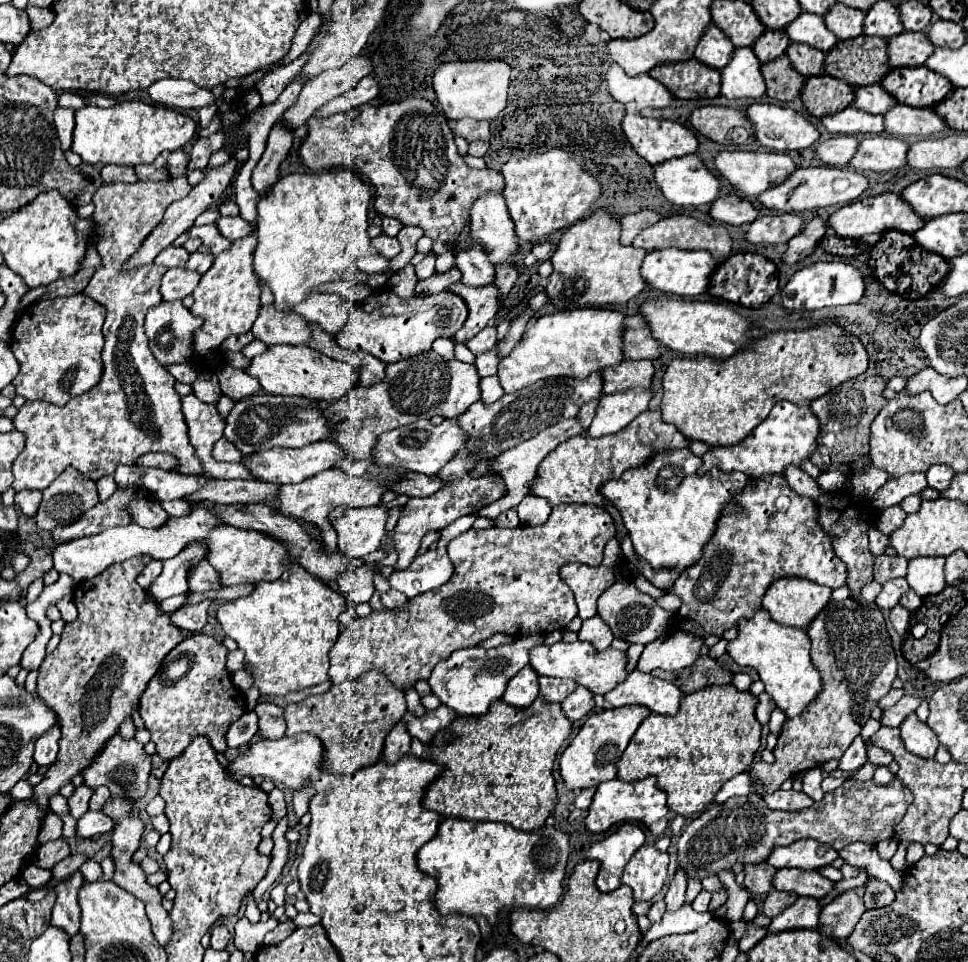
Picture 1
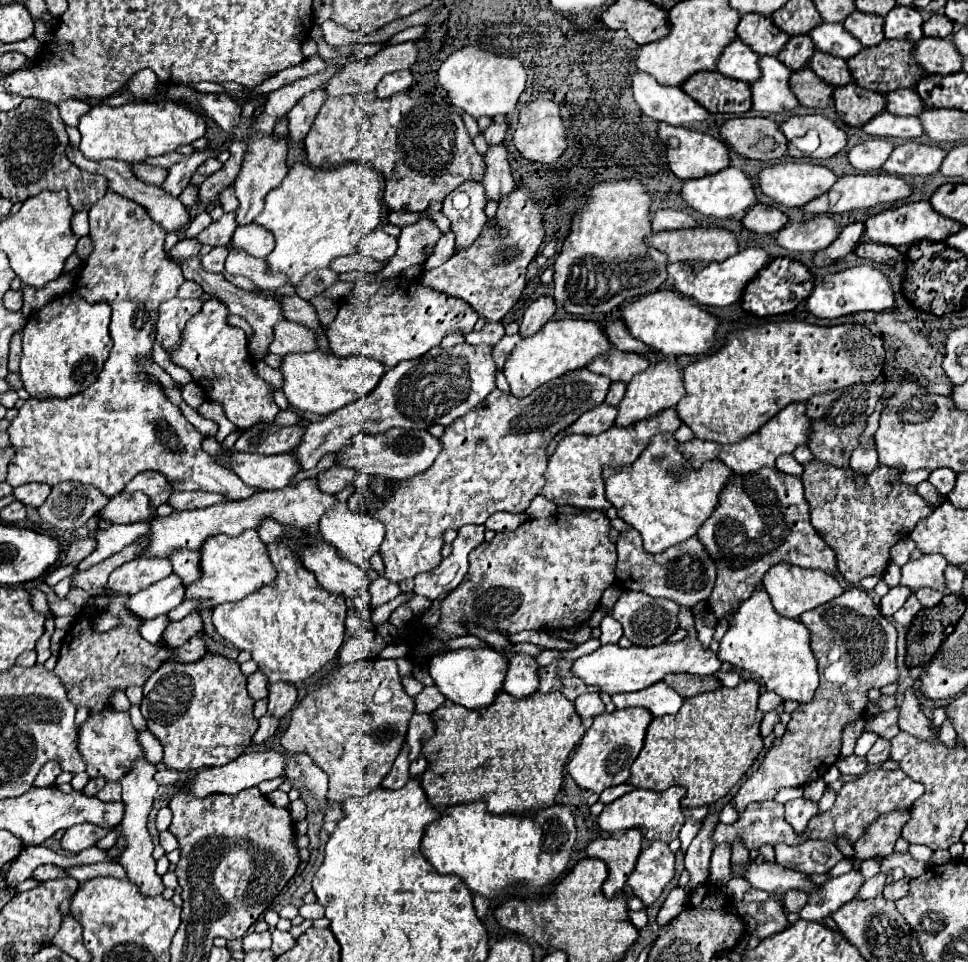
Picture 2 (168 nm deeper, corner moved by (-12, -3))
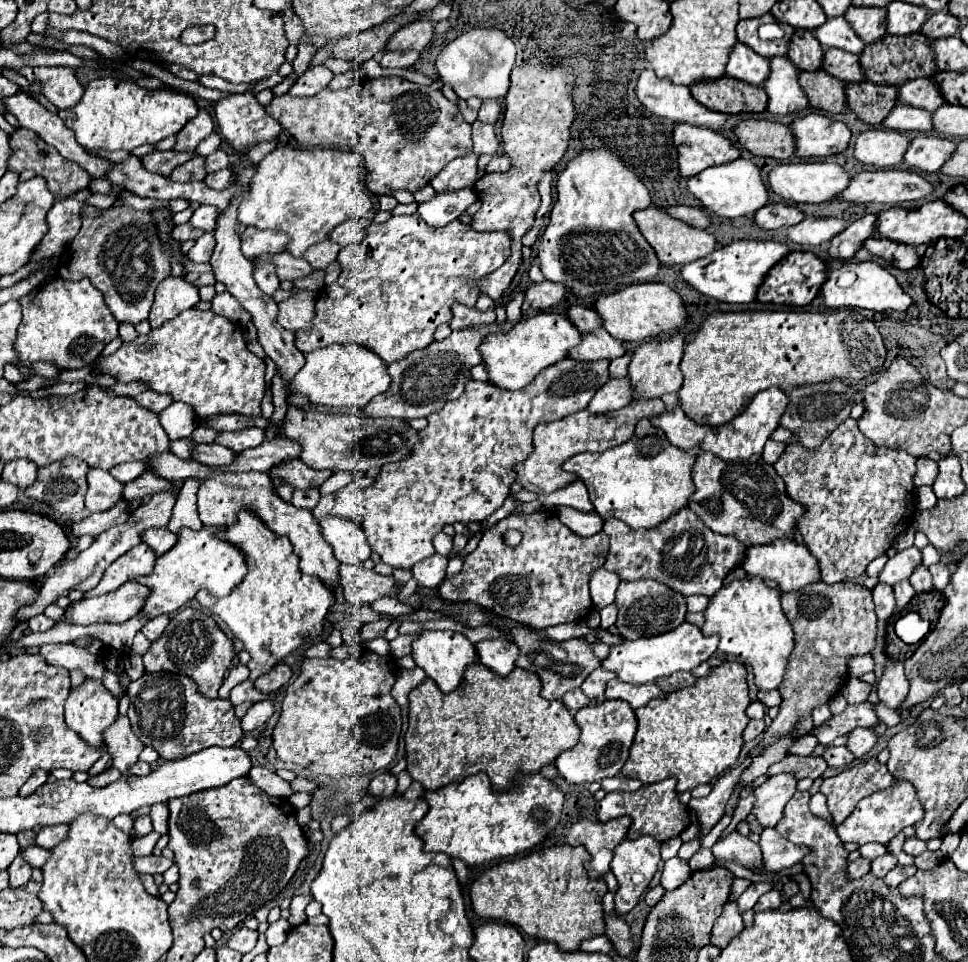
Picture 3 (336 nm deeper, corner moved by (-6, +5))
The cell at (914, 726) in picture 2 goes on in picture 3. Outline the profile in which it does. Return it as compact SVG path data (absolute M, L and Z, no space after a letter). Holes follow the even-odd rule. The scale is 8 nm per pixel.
M888 662L884 666L882 678L878 680L876 688L878 688L880 700L888 704L888 708L898 710L898 706L902 704L902 700L908 694L908 680L904 676L902 662Z

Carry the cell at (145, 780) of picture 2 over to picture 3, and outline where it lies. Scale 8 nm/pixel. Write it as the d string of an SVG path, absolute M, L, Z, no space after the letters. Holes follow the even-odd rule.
M118 714L118 718L114 720L114 724L110 724L102 732L102 740L104 740L106 752L114 760L114 768L118 768L122 772L122 776L128 778L130 774L126 772L126 768L138 760L138 754L144 748L144 744L132 732L128 716Z

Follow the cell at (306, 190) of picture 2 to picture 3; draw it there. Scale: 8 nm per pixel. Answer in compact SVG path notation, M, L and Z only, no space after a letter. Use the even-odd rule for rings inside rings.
M276 146L266 154L250 180L248 194L240 200L238 222L254 228L274 228L290 236L288 252L302 256L308 246L326 240L330 228L350 218L362 218L370 208L370 192L364 186L362 158L346 150L294 150Z

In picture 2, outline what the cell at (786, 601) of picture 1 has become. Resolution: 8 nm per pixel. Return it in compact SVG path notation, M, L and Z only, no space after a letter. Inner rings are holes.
M778 564L776 568L768 570L768 576L764 576L764 588L770 594L776 612L786 618L794 618L794 620L800 618L800 614L804 614L816 606L822 606L828 600L832 600L844 592L832 574L820 572L820 570L804 570L804 568L796 568L792 564Z

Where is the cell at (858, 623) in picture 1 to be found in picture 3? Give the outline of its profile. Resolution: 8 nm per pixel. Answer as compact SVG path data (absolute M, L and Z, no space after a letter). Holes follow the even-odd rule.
M820 580L796 592L782 592L780 602L794 628L794 650L788 658L788 668L778 688L784 702L780 704L778 718L764 732L764 754L758 756L758 760L754 760L754 764L742 774L742 790L748 788L754 778L766 774L770 764L786 756L786 748L796 740L788 736L794 730L794 722L800 716L808 716L812 708L830 702L830 698L842 688L848 678L848 654L870 654L876 642L876 612L872 592L860 584L826 584Z

